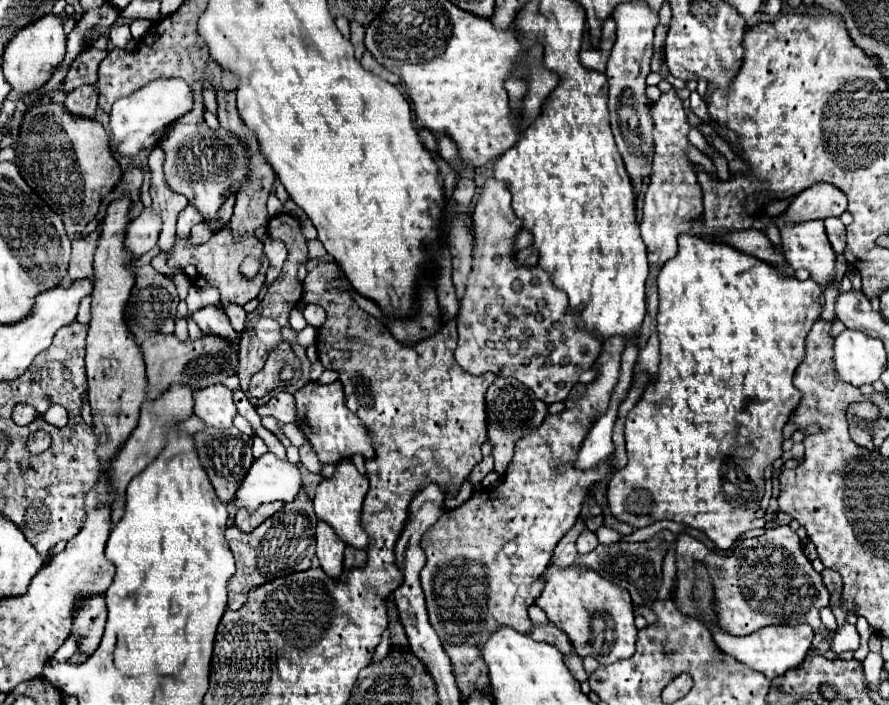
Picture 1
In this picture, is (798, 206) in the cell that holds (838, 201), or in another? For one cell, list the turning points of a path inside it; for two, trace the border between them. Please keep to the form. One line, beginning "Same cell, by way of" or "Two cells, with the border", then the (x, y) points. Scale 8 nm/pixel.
Same cell, by way of (838, 199), (806, 195)

